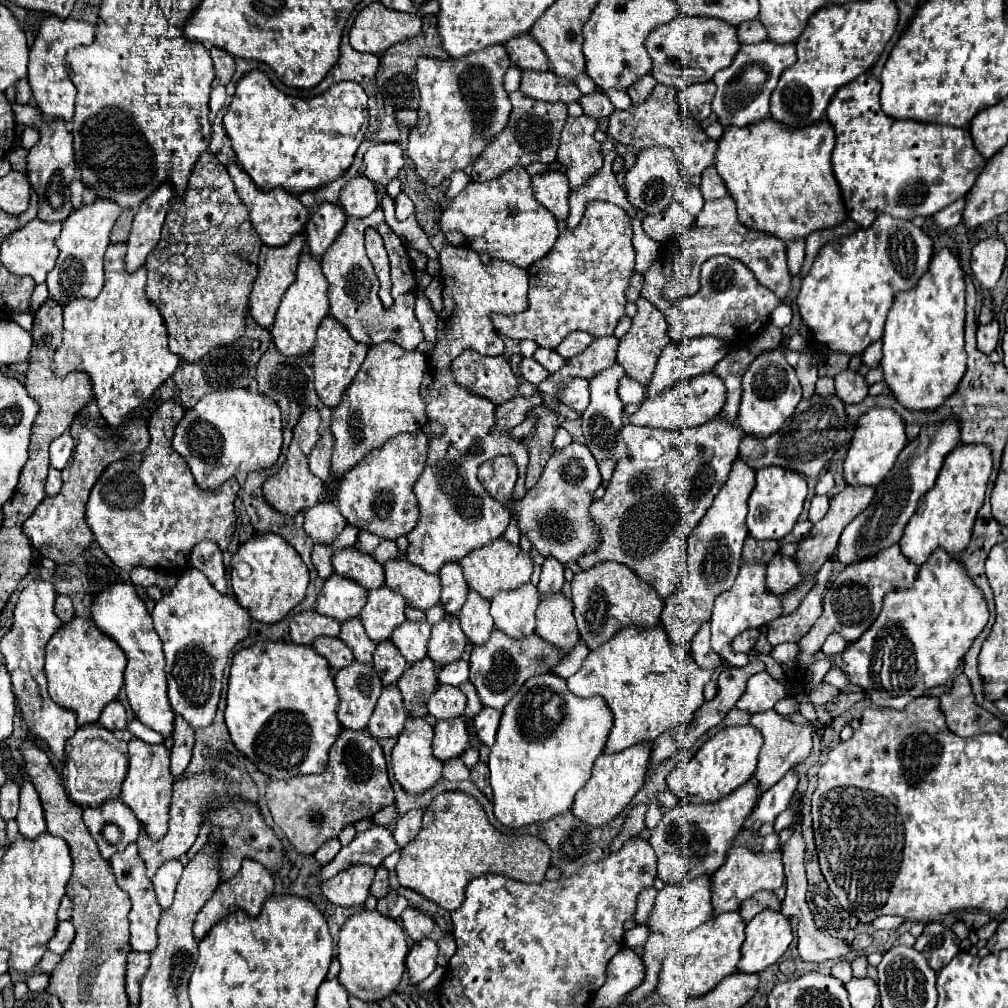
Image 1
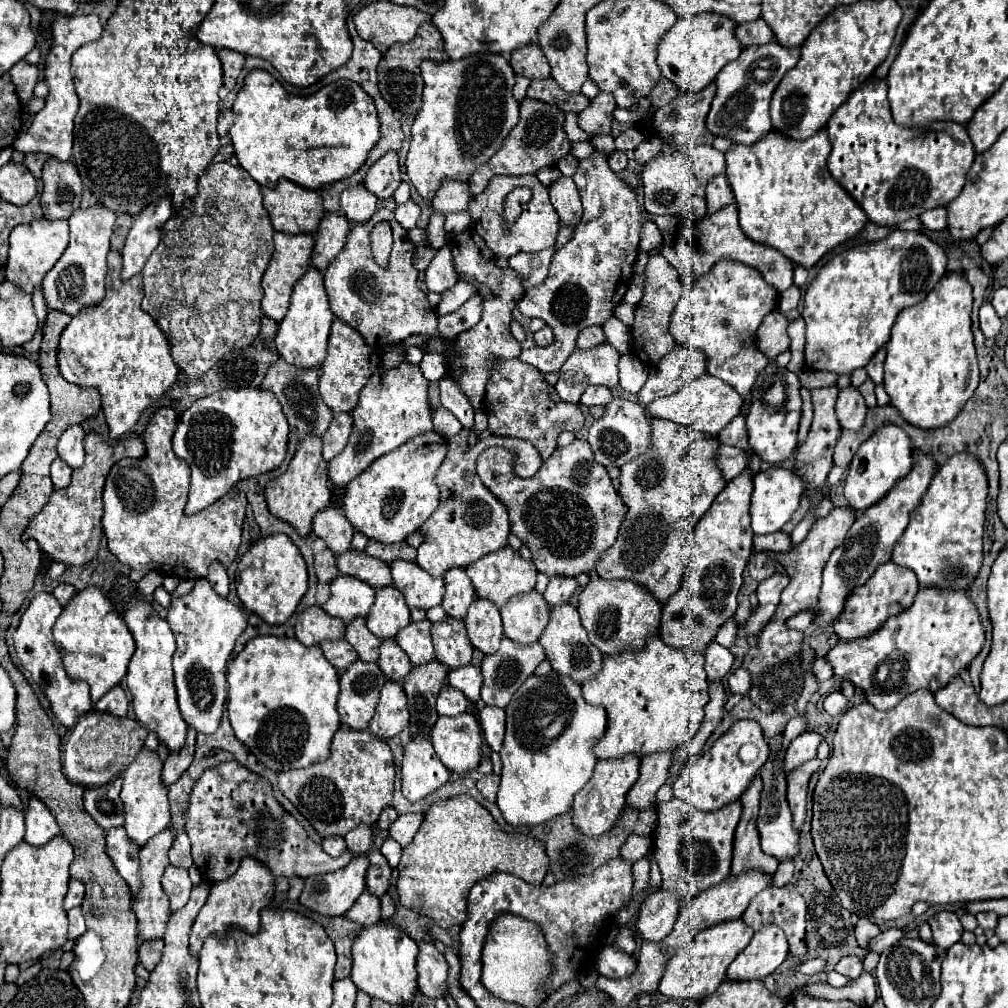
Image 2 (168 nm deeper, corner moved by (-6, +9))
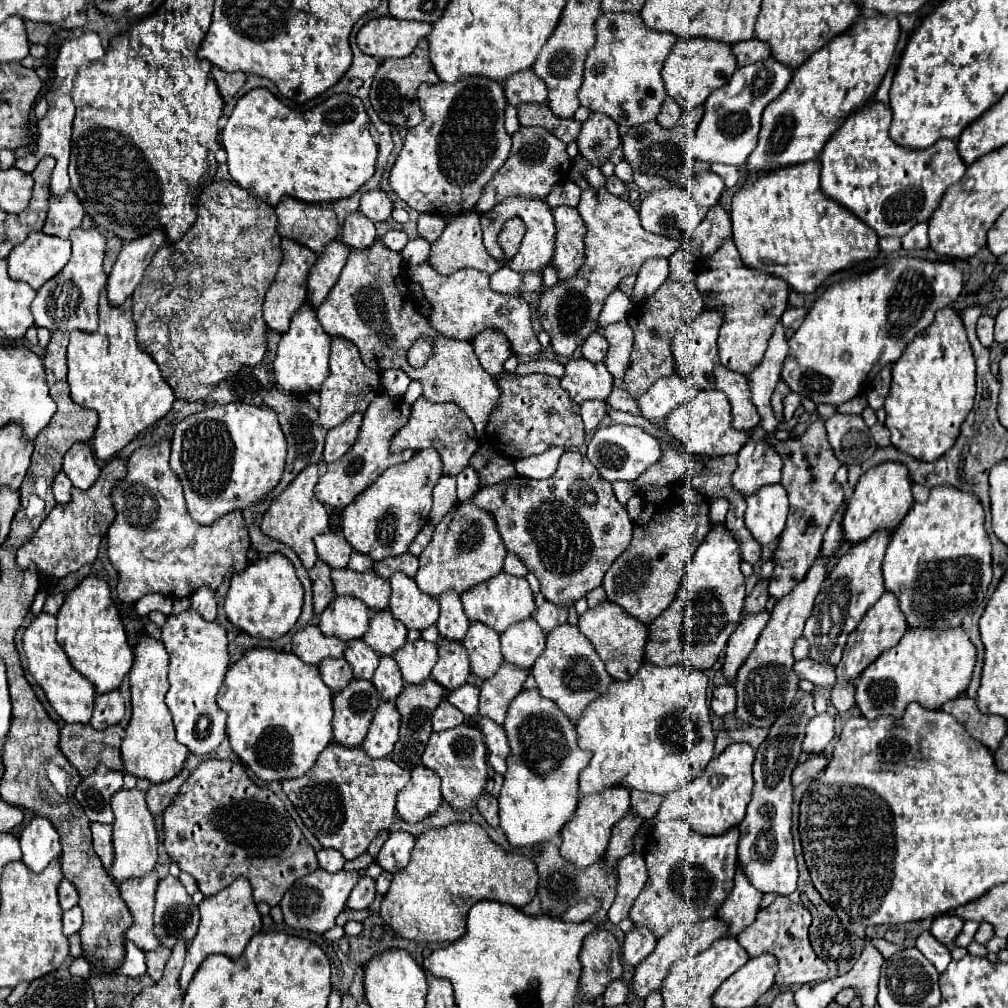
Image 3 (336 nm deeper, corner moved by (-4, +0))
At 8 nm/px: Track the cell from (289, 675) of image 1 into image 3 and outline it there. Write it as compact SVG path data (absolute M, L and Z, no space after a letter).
M249 649L229 667L217 703L227 713L227 737L239 759L263 781L283 781L303 777L317 763L319 753L331 743L333 691L323 683L319 667L303 663L295 653L275 649Z

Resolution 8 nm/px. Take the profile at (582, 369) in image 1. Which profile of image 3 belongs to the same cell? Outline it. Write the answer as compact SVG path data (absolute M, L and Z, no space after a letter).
M571 359L565 365L565 375L561 379L561 389L569 393L575 403L583 403L587 399L605 401L611 393L613 377L607 371L605 363L595 363L587 359Z

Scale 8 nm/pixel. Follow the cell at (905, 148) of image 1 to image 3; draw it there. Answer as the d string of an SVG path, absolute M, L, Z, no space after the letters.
M869 101L843 121L843 125L825 143L819 157L823 193L853 211L879 237L903 237L913 225L925 223L939 207L943 193L965 175L965 163L959 157L955 141L939 139L927 149L905 149L889 137L891 121L892 113L888 106L879 101Z

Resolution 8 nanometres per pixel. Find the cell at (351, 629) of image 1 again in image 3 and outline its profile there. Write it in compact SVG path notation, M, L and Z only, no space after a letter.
M353 639L347 643L345 659L349 661L357 679L371 679L379 665L379 655L371 651L371 647L363 643L363 639Z

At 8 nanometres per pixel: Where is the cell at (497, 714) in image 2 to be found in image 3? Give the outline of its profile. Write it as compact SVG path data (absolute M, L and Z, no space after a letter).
M485 717L479 719L477 727L481 729L481 733L485 737L489 765L495 769L495 773L503 775L507 769L505 757L509 755L509 743L507 743L507 735L505 735L503 727L499 723L495 723L493 719L485 719Z

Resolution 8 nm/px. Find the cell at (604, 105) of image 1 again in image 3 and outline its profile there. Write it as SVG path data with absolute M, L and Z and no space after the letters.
M591 113L589 119L583 123L581 133L577 137L579 153L595 167L603 165L611 151L619 145L617 123L603 113Z

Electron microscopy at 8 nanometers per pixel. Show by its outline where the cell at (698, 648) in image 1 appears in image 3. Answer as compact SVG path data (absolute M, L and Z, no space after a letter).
M727 685L715 687L713 697L711 697L711 711L717 717L723 717L723 715L735 711L735 689L729 689Z

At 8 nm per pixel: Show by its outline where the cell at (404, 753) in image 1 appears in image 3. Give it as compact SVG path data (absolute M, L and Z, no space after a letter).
M415 767L411 771L411 781L397 793L397 813L401 819L409 823L419 823L431 811L435 811L443 797L441 797L441 781L435 771L429 767Z

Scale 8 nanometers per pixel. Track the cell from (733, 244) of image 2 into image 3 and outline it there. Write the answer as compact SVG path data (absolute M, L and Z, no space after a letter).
M727 237L711 257L701 261L697 273L697 289L701 293L713 295L707 303L709 309L725 311L725 323L721 325L717 341L721 363L731 371L749 375L761 365L775 321L781 319L783 311L787 309L789 285L777 275L745 267L733 239Z

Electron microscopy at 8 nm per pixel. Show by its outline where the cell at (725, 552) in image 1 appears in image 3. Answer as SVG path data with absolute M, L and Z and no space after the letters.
M713 523L693 561L685 567L675 601L649 625L645 659L657 665L685 665L705 671L715 665L743 611L745 579L739 571L739 541L725 523Z

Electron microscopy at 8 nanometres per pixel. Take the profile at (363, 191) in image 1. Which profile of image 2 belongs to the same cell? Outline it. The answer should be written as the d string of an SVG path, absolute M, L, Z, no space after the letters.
M353 186L341 194L341 210L353 224L367 222L377 212L377 198L365 186Z

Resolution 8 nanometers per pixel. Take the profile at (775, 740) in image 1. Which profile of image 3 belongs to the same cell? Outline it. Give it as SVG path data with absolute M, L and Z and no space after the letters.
M737 865L733 889L725 897L721 909L717 911L717 915L725 915L725 919L729 919L729 923L733 923L733 931L729 933L729 937L735 937L741 929L745 929L749 923L753 923L753 919L759 911L761 897L763 897L763 893L757 891L749 883L749 877L745 875L743 867Z

